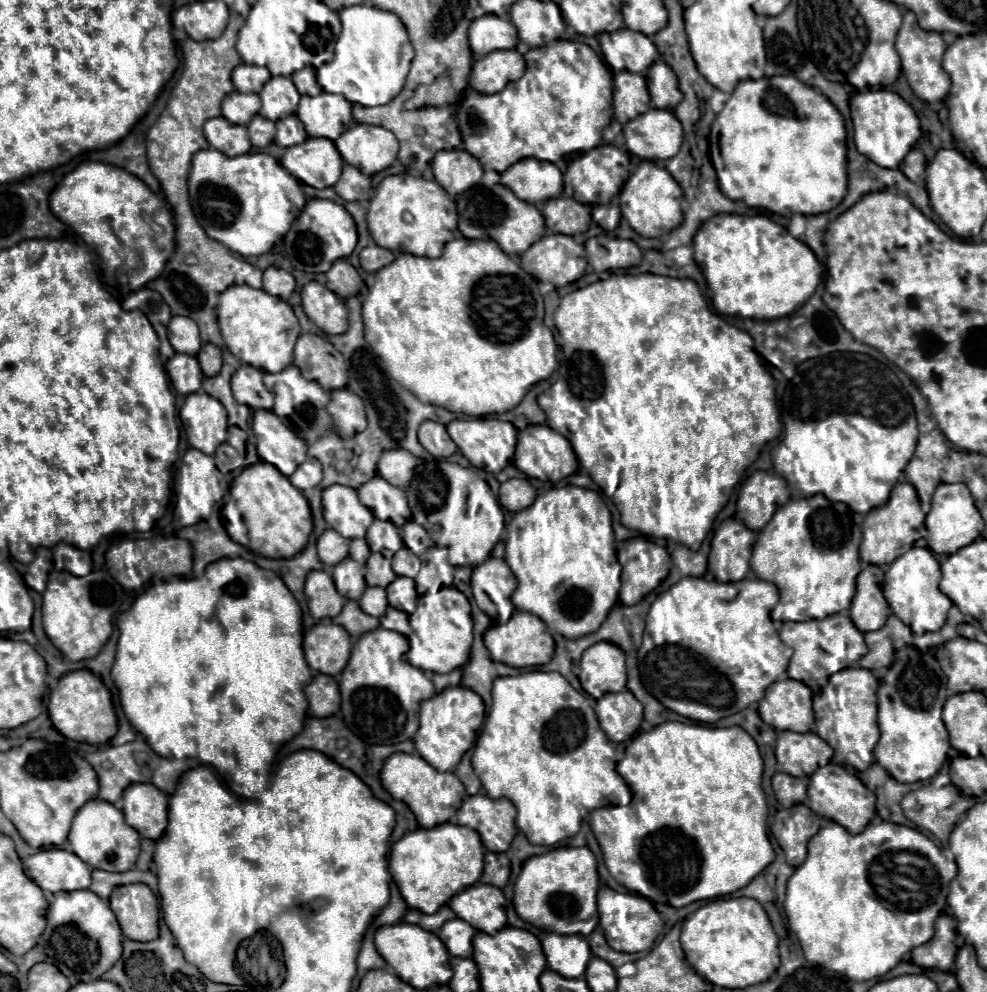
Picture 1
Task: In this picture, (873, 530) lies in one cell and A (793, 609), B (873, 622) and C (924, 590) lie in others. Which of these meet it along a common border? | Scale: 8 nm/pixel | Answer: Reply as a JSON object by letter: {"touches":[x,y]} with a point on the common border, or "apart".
{"A":{"touches":[859,544]},"B":{"touches":[874,564]},"C":{"touches":[899,556]}}

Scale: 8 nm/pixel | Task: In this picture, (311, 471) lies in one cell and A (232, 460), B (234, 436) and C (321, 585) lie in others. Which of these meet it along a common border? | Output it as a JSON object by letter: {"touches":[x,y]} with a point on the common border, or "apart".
{"A":"apart","B":"apart","C":"apart"}

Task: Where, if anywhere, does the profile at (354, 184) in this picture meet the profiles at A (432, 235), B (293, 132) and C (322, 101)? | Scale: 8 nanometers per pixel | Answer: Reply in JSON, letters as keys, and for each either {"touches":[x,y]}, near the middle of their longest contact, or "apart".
{"A":{"touches":[371,196]},"B":"apart","C":"apart"}

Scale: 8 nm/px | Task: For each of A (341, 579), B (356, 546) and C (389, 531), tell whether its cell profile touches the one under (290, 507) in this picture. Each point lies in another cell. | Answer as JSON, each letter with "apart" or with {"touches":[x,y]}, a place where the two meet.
{"A":"apart","B":"apart","C":"apart"}

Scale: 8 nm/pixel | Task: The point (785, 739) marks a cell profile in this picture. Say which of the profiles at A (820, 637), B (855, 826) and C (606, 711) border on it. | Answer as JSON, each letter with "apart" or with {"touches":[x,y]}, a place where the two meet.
{"A":"apart","B":{"touches":[819,767]},"C":"apart"}

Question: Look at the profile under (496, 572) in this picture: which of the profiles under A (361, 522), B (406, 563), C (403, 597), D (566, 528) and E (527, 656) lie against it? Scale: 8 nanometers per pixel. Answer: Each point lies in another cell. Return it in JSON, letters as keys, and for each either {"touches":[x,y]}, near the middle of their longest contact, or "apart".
{"A":"apart","B":"apart","C":"apart","D":{"touches":[515,582]},"E":{"touches":[506,621]}}

